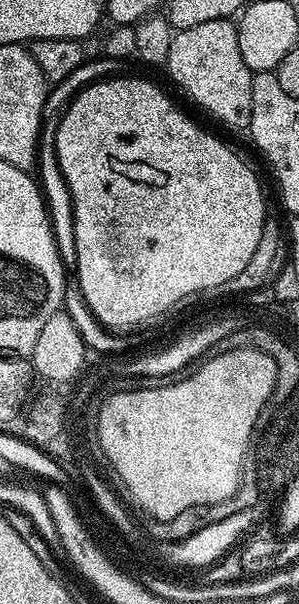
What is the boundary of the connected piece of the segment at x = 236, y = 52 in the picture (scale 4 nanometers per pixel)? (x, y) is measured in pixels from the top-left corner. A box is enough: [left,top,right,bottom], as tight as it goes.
[164,19,254,128]

